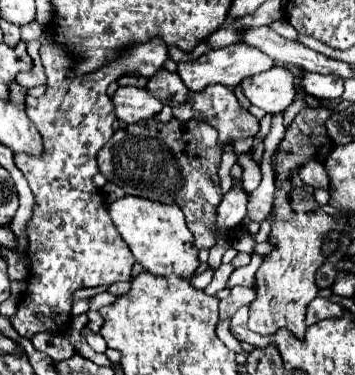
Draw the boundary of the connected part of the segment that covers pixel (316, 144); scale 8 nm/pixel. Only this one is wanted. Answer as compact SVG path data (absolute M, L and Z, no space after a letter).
M305 107L297 113L291 127L285 131L285 139L277 153L277 189L275 189L275 219L269 235L269 243L275 249L265 257L263 265L257 269L257 299L249 309L249 331L259 335L273 335L277 329L291 331L297 339L303 339L307 323L307 305L317 297L319 289L315 285L315 271L323 265L321 245L327 241L323 235L337 227L331 215L321 211L321 205L313 199L313 187L305 185L299 177L299 167L307 161L325 161L333 145L327 141L323 121L331 115L329 109Z

